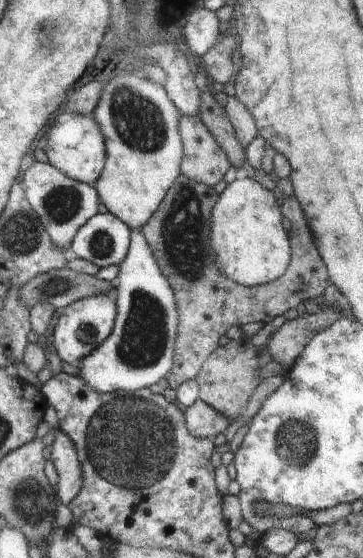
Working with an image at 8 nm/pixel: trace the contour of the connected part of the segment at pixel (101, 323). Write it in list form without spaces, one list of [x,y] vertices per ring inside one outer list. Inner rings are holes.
[[[97,295],[73,303],[64,310],[55,329],[55,347],[63,362],[79,366],[80,362],[91,356],[114,333],[118,320],[117,297]]]

